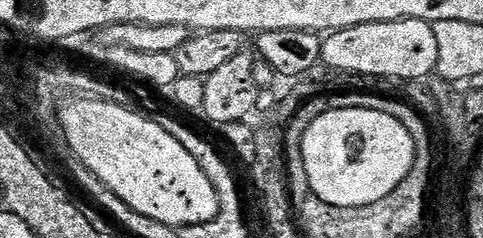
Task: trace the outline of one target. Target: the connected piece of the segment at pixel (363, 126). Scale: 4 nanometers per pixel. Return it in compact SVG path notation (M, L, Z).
M330 108L313 115L305 127L302 138L302 159L305 163L305 180L310 182L314 194L322 202L330 202L330 206L357 208L370 206L378 202L378 198L386 198L390 190L398 190L398 186L408 178L412 163L416 160L414 138L410 138L410 130L398 122L398 118L390 118L382 110L366 110L365 108Z

